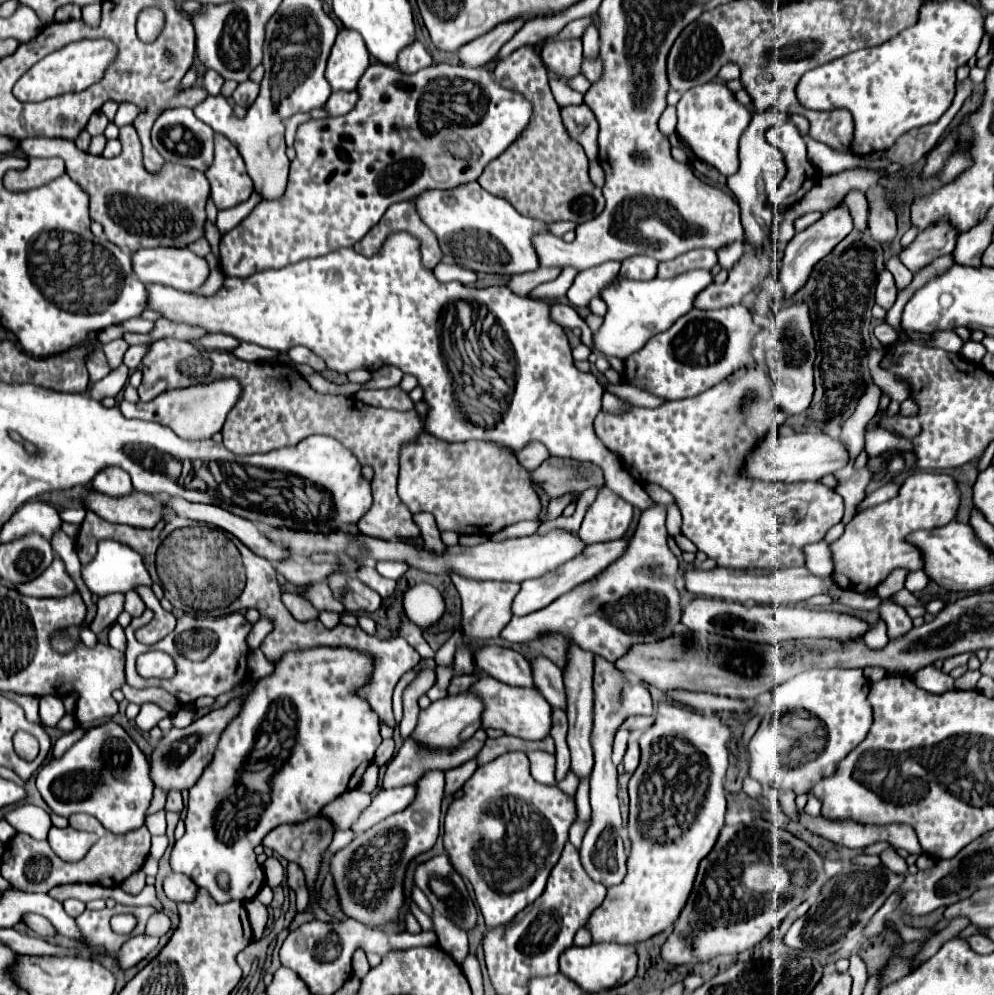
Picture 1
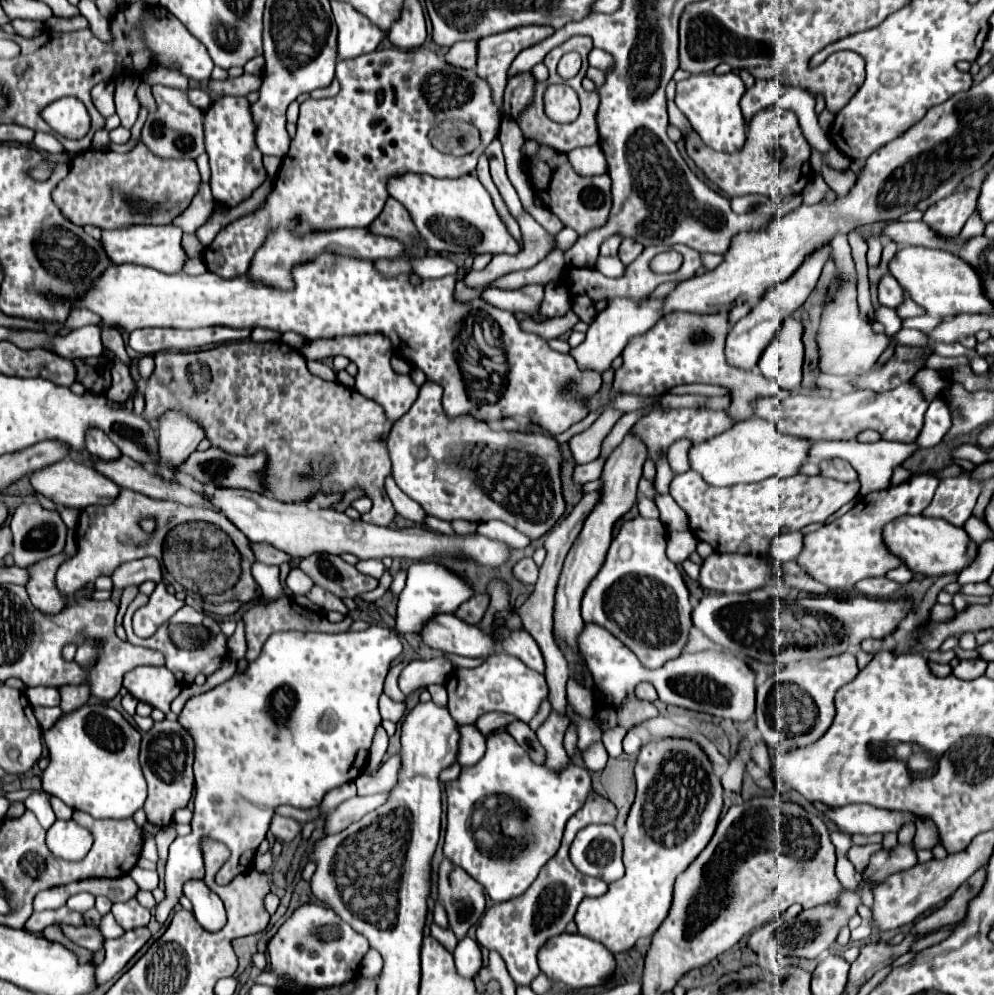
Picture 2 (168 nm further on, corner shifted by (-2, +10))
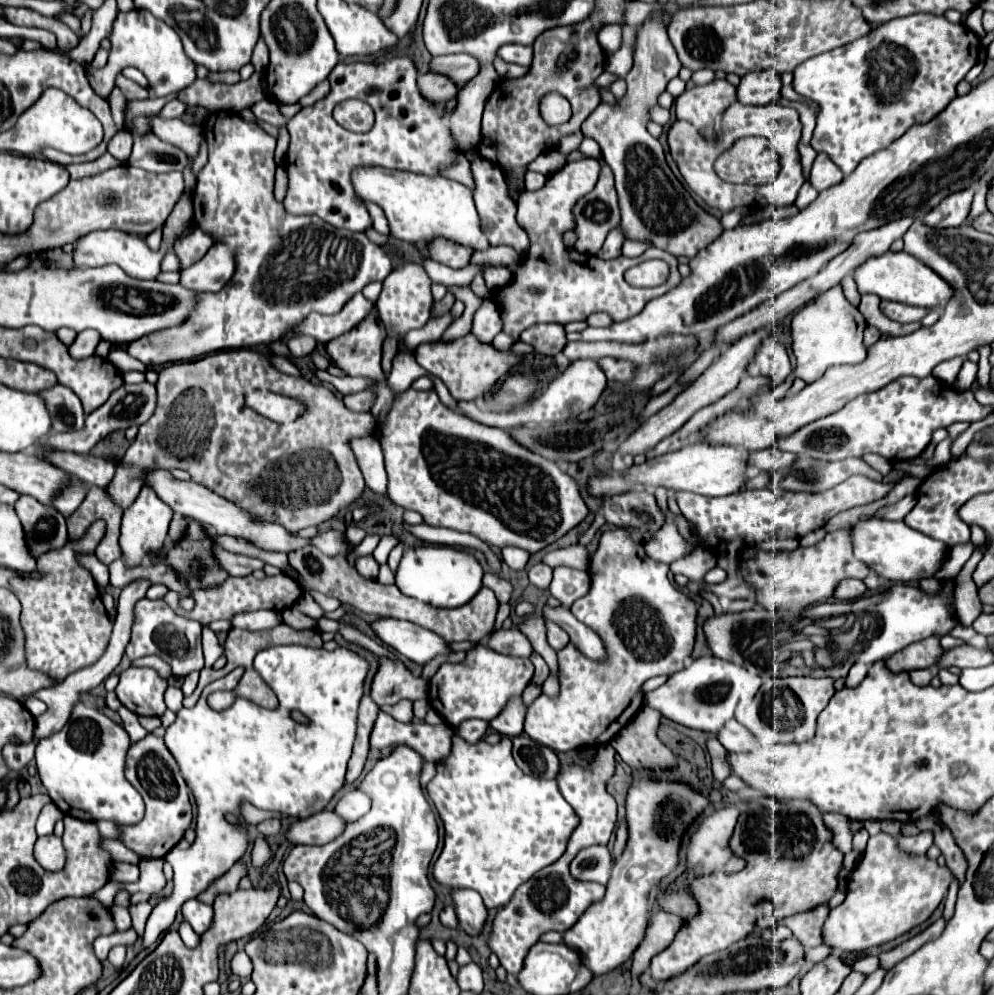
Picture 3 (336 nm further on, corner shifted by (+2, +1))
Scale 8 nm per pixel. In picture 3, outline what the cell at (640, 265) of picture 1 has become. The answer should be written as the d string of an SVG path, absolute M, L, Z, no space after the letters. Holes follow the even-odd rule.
M626 240L626 242L624 242L624 248L622 248L622 254L634 258L634 256L644 254L648 248L650 248L648 242L640 242L640 240Z

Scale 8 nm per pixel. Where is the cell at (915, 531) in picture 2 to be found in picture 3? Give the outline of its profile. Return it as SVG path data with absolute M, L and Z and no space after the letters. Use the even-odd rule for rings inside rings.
M870 518L862 524L856 524L850 532L850 542L860 562L864 562L880 578L892 582L914 582L920 578L930 578L940 568L948 552L944 544L938 544L936 540L930 540L918 530L908 528L904 522L890 522L878 518Z

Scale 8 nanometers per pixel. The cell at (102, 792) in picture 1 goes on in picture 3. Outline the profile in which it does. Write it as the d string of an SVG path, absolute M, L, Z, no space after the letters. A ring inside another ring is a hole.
M82 702L74 704L68 724L50 738L36 744L36 764L42 784L52 802L66 814L80 820L112 820L138 824L144 818L144 802L138 790L124 776L124 760L130 748L128 732L100 710Z

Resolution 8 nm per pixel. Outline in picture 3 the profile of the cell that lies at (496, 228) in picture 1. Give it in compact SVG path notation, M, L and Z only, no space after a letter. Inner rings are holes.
M358 166L350 172L350 180L354 186L354 192L366 200L376 202L390 226L390 234L404 242L430 242L436 236L444 236L448 240L454 240L464 246L472 246L474 250L488 248L488 240L480 232L478 214L474 208L472 192L462 186L460 182L448 180L448 178L432 178L424 174L414 172L402 172L402 170L386 170L382 166Z

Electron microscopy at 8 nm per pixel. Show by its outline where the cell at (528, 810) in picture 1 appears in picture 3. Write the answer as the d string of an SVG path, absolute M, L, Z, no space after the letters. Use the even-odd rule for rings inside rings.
M454 736L450 754L438 762L436 776L428 782L426 790L444 824L444 848L432 868L434 880L448 890L476 890L486 908L506 906L520 884L558 860L580 824L574 808L558 792L556 780L534 780L516 766L508 738L502 738L500 744L492 746L484 740L470 744L460 736Z

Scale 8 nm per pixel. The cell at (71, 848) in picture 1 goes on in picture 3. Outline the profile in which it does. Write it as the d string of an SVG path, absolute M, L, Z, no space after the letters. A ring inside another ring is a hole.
M54 834L38 838L34 844L34 858L38 860L38 864L44 870L50 870L50 872L62 870L64 862L66 862L66 852L62 848L62 840Z

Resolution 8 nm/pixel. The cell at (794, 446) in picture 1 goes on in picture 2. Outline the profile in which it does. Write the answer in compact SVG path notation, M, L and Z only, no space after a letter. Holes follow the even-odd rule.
M752 417L742 423L736 423L730 431L690 449L690 465L698 469L698 473L706 479L706 483L716 487L736 485L736 483L756 483L768 477L792 477L798 475L800 467L808 461L808 451L812 449L814 441L780 433L774 423Z

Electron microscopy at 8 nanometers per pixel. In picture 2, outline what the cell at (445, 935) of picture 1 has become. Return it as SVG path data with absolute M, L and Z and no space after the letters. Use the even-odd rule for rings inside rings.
M468 937L458 941L452 955L454 955L454 961L456 961L456 969L462 977L472 979L482 967L482 955L480 955L480 949L478 949L478 943L468 939Z

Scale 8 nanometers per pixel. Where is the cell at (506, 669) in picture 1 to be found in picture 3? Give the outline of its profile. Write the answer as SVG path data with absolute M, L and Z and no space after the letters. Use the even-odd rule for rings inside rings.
M380 618L370 624L370 628L376 632L384 644L406 656L408 660L424 666L430 662L436 654L450 652L448 644L438 638L434 632L414 624L414 622L404 622L396 618Z

